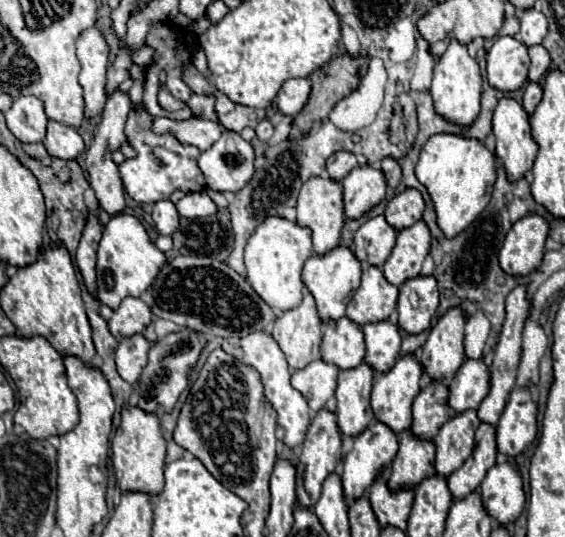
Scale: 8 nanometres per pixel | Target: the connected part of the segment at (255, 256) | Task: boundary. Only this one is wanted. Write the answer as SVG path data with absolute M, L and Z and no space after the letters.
M269 216L257 226L257 230L247 240L245 246L247 280L271 308L291 310L301 304L303 292L301 268L305 264L305 258L309 258L311 254L313 254L311 230L307 226L299 226L297 222L291 222L281 216Z

